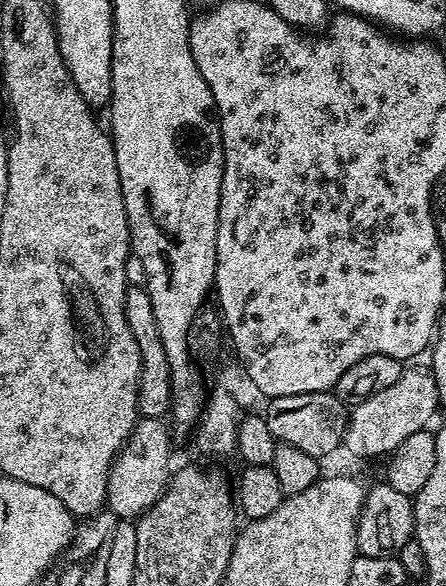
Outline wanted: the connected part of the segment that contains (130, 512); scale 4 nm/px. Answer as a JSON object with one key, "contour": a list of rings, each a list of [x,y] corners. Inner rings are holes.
{"contour":[[[141,418],[133,425],[129,441],[125,443],[109,475],[109,497],[107,508],[121,520],[136,520],[146,514],[169,485],[169,453],[173,446],[169,443],[169,430],[159,418]]]}

